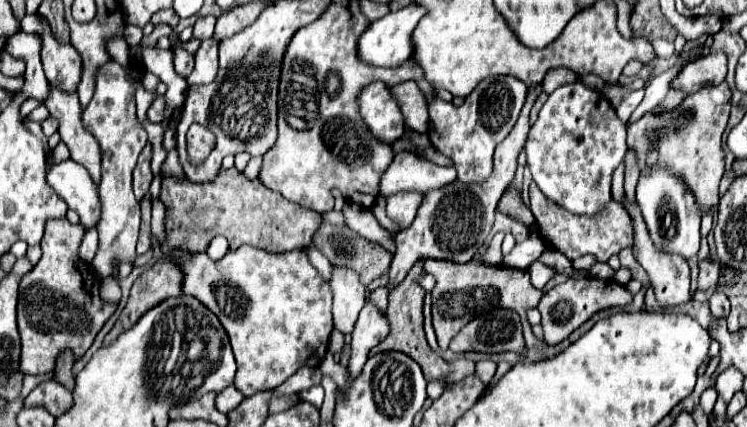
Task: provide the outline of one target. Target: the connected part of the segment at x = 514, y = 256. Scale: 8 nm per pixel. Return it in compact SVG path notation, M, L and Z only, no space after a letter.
M531 235L527 241L517 243L513 247L513 251L503 257L503 265L509 269L527 269L533 261L539 259L541 253L543 253L541 239L533 239L533 235Z

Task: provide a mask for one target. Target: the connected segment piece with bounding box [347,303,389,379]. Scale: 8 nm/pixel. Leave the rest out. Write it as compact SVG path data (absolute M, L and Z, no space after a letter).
M367 303L361 309L361 315L351 333L351 357L349 357L349 365L347 365L351 379L357 379L361 375L363 365L367 363L369 351L381 339L385 339L387 333L389 333L389 323L385 319L385 313L377 311L373 305Z

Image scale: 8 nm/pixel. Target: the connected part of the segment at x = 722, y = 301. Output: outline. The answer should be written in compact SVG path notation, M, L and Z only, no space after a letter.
M721 291L713 293L713 297L709 299L709 305L711 305L711 313L715 317L727 317L729 315L729 299Z

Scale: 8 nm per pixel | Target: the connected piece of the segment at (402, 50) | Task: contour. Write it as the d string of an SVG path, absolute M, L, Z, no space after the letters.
M411 3L395 13L391 11L385 17L371 21L367 25L367 29L359 35L359 41L357 41L359 59L367 65L373 65L373 67L399 67L399 65L403 65L411 57L411 51L413 51L411 33L423 15L425 15L425 9L417 3Z

